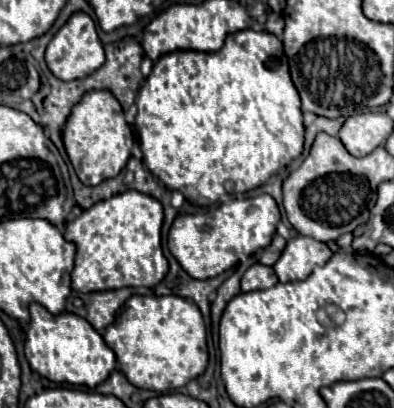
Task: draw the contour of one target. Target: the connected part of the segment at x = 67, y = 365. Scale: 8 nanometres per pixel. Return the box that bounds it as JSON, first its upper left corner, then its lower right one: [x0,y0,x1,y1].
[24,303,116,389]

